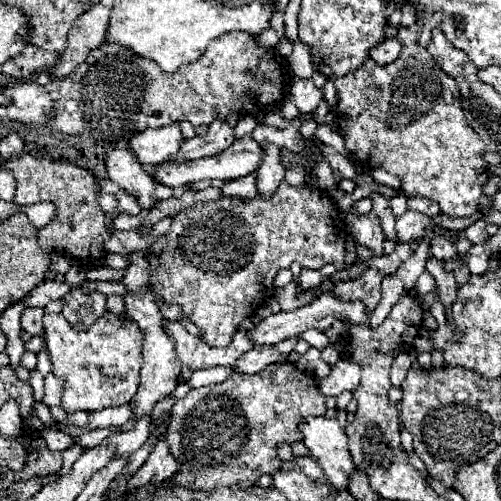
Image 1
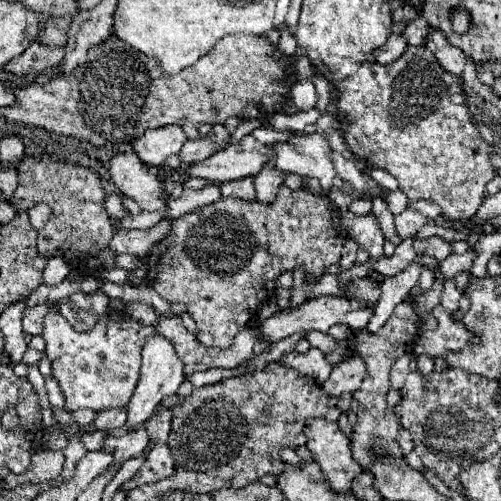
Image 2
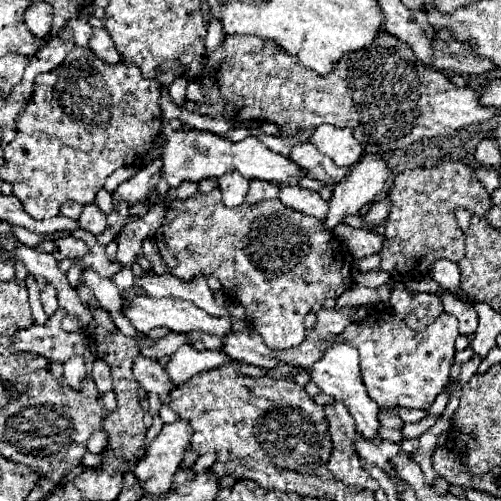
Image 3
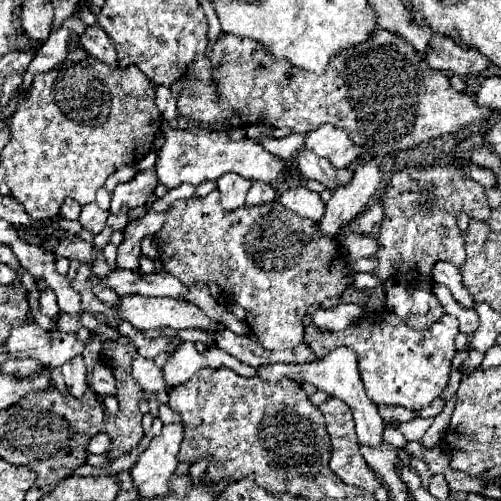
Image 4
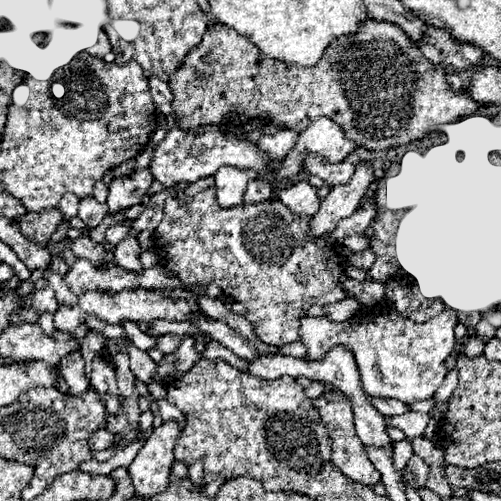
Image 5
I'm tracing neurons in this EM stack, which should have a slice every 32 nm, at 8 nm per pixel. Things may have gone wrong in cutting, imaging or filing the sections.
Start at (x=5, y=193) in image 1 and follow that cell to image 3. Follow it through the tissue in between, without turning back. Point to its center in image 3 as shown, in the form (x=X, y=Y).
(x=490, y=179)

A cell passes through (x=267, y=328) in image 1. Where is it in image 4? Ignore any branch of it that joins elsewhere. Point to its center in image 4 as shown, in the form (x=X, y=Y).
(x=144, y=313)

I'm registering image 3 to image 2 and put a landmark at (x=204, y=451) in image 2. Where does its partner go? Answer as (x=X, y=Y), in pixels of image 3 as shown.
(x=296, y=451)

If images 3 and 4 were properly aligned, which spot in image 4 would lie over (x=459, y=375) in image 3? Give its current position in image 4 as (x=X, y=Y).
(x=459, y=375)

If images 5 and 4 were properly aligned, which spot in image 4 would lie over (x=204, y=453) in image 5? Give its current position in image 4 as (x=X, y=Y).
(x=204, y=458)

